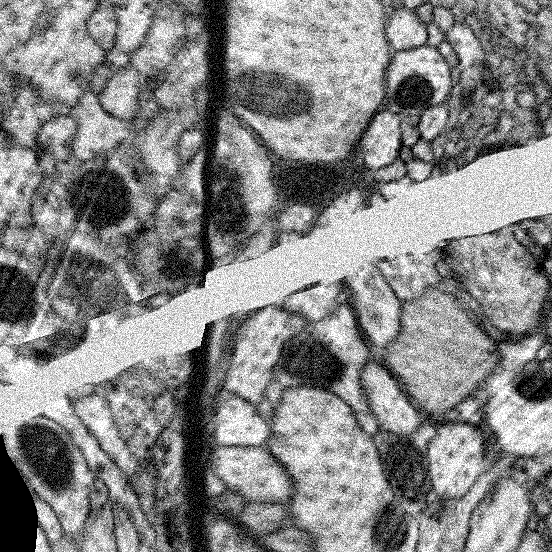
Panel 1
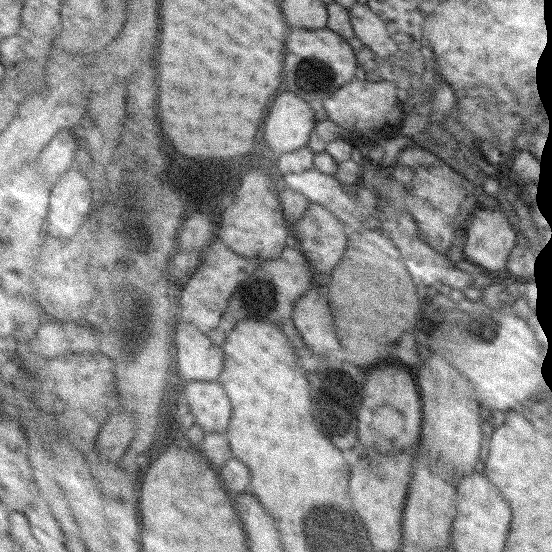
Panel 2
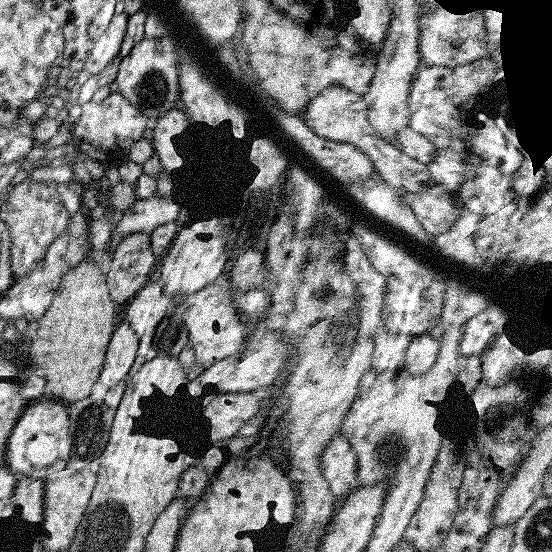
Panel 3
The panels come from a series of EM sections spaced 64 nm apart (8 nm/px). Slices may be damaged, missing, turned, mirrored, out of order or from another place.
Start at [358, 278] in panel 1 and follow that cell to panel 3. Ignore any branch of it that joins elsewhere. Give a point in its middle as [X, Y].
[131, 266]

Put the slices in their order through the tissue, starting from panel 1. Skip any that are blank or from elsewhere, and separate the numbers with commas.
1, 2, 3

